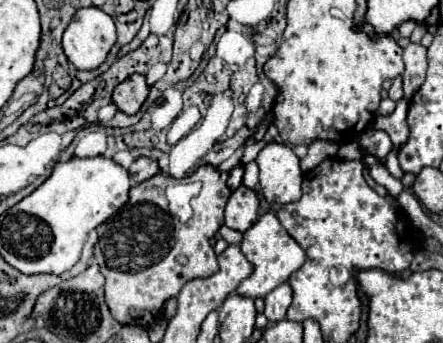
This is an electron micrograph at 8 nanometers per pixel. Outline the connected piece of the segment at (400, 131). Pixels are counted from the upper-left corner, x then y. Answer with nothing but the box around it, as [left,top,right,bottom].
[372,99,408,149]

